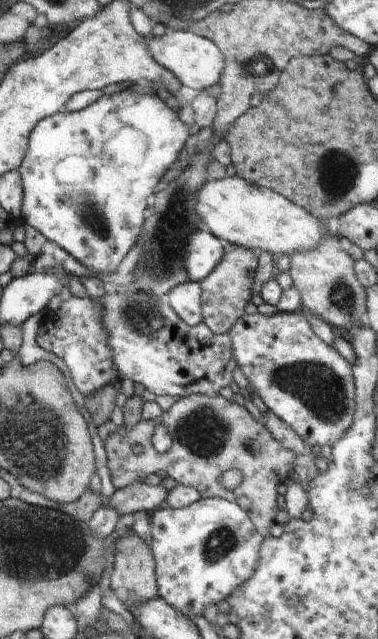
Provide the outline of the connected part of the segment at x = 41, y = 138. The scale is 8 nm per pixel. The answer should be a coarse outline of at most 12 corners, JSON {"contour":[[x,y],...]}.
{"contour":[[161,91],[40,121],[22,224],[93,274],[189,126]]}

